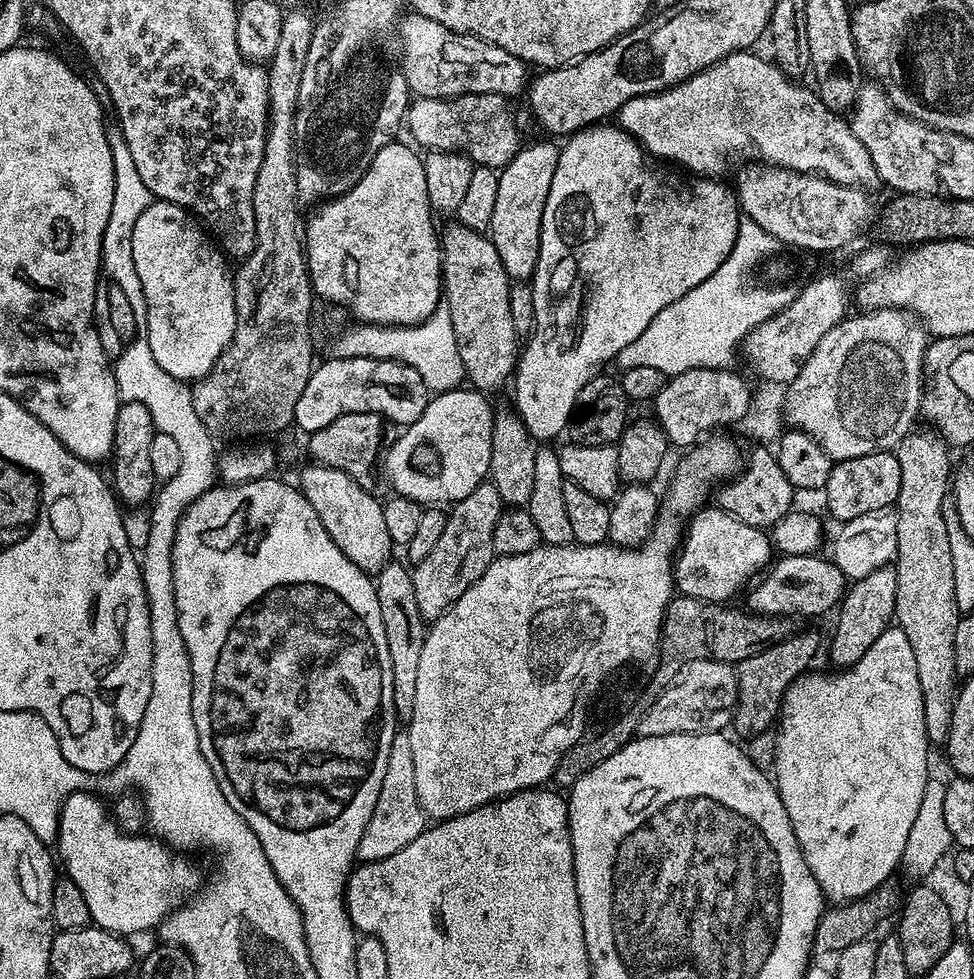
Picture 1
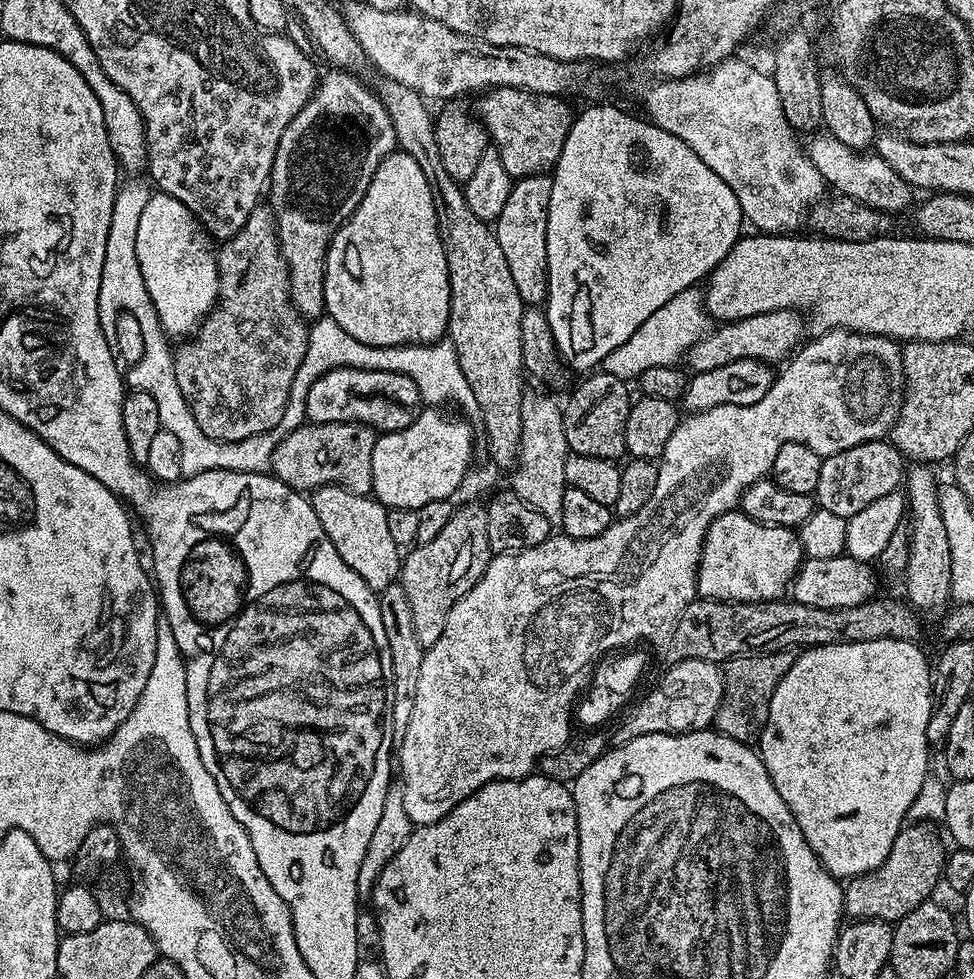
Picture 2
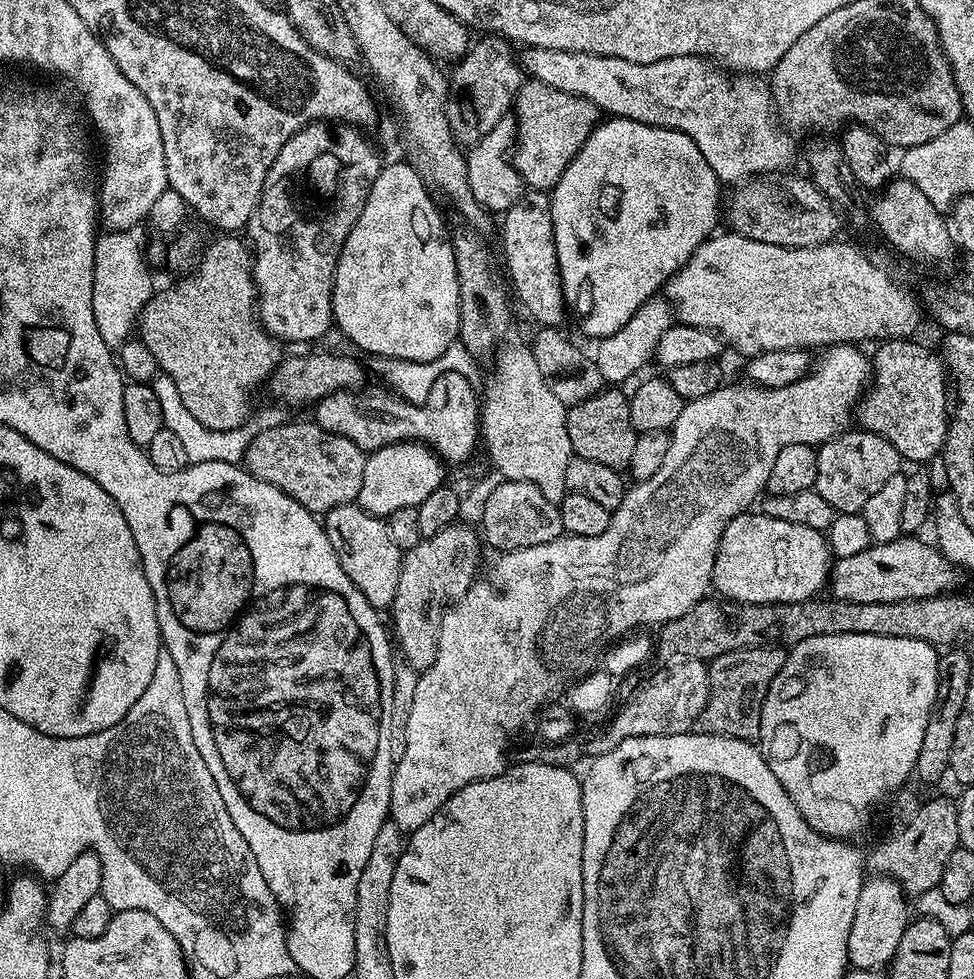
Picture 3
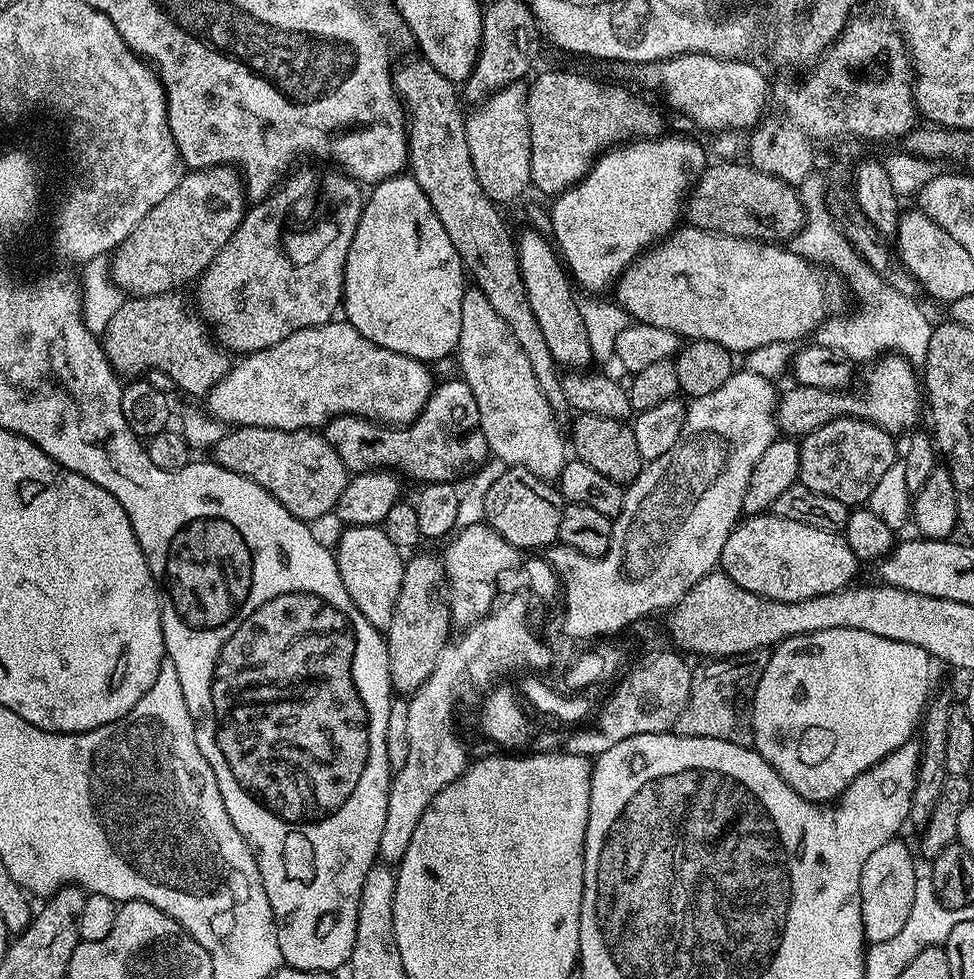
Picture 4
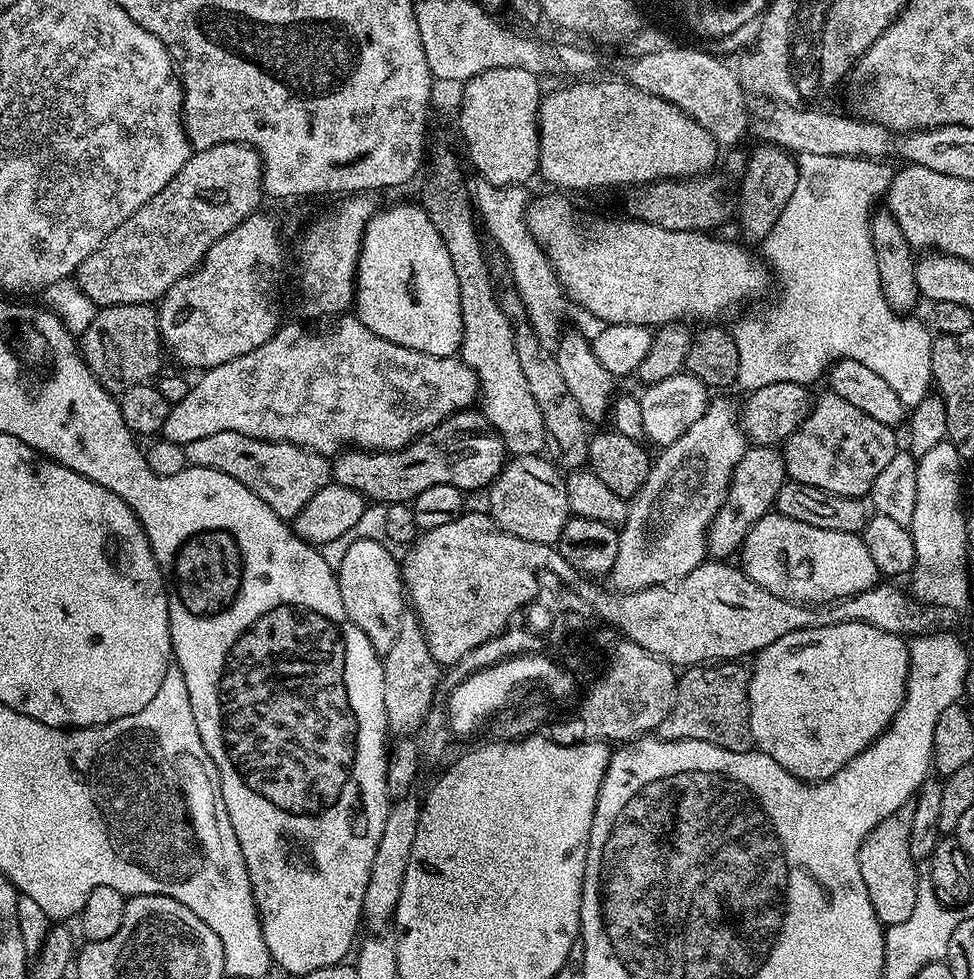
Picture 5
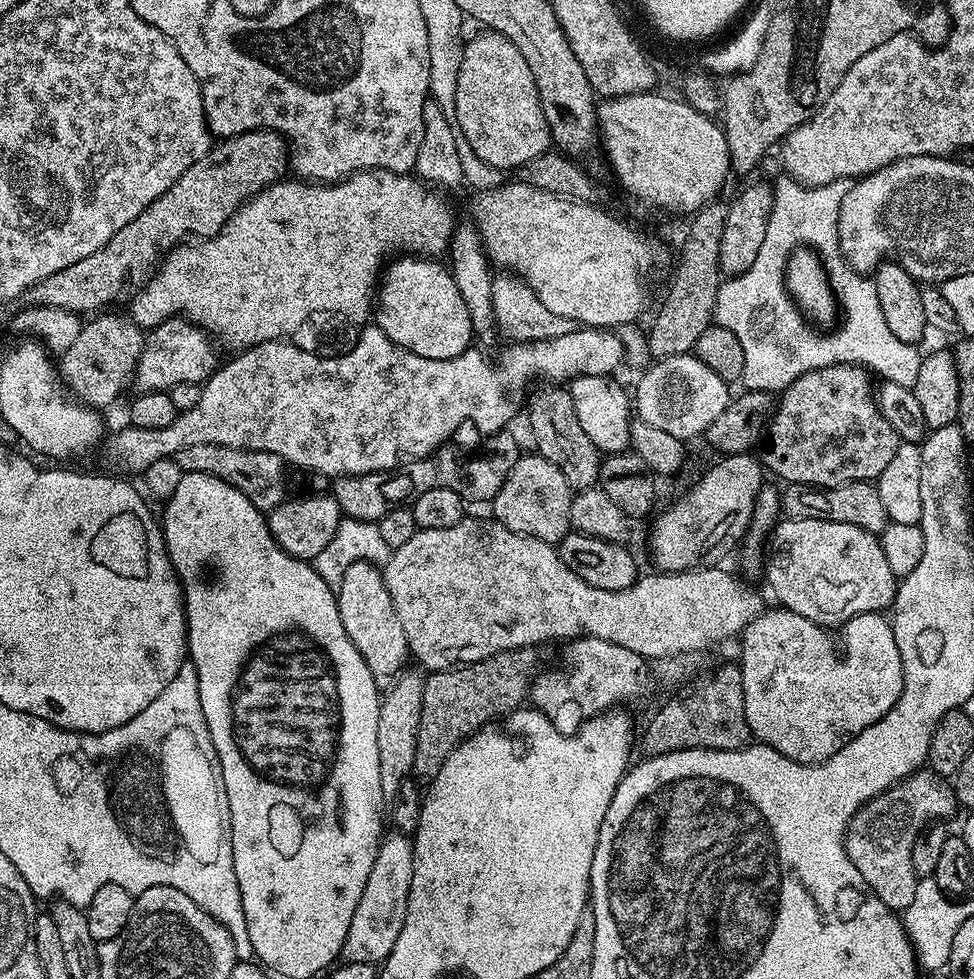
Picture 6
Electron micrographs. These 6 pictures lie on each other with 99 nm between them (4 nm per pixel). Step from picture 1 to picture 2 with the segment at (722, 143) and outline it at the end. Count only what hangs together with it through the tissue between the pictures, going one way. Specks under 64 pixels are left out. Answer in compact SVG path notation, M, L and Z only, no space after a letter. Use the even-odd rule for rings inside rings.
M827 134L807 141L806 151L816 169L822 174L825 185L832 187L833 184L836 187L833 189L839 195L849 196L874 210L889 214L897 214L896 212L902 211L908 203L913 203L912 185L905 182L902 174L898 174L898 170L894 170L894 166L890 166L890 162L886 162L880 156L855 152L850 146L838 142L838 138Z

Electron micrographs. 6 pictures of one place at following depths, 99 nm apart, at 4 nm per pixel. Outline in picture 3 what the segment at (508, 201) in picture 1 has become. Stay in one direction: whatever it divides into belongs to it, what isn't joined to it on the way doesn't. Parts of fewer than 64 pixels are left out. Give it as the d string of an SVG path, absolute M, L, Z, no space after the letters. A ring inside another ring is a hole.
M525 190L518 202L514 202L514 206L503 213L502 220L504 225L500 228L500 244L504 247L504 264L508 267L506 276L515 299L518 304L520 299L521 306L537 320L537 325L560 328L566 305L558 270L558 250L554 246L554 222L549 193L544 190Z

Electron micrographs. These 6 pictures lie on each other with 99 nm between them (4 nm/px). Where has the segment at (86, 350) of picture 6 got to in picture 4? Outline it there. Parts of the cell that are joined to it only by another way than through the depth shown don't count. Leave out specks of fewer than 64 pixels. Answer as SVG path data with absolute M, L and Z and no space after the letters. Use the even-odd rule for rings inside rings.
M175 291L125 299L103 332L104 353L121 378L139 377L149 368L162 370L174 378L181 393L204 398L228 373L230 356L216 343L208 325L193 311L189 301L187 304L180 295Z

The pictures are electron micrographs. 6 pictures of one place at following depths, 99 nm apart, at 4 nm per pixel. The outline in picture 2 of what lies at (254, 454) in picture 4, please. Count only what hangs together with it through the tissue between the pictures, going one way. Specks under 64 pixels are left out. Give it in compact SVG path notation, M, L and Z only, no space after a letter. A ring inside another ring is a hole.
M307 422L290 434L274 450L271 475L295 492L311 494L322 486L337 484L359 496L371 493L374 482L372 455L377 433L354 422Z

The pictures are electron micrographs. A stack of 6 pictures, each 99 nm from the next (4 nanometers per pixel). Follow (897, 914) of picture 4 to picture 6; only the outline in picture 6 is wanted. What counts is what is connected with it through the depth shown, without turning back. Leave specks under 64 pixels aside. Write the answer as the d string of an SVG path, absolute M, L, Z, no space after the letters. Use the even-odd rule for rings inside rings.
M921 770L907 776L893 788L887 788L881 796L875 796L869 804L862 805L856 817L848 822L848 830L844 833L844 849L854 862L854 870L862 874L865 884L872 893L897 914L903 914L914 902L917 876L914 874L914 862L910 862L910 854L914 851L914 838L927 824L944 822L952 811L957 811L956 796L952 793L952 785L945 777L936 775L931 770Z

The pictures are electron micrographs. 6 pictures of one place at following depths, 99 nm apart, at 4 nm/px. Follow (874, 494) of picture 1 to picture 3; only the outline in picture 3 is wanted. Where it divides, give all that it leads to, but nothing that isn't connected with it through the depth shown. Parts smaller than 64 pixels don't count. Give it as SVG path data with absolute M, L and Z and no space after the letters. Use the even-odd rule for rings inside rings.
M845 430L816 448L818 474L814 489L839 514L842 512L863 513L866 502L890 478L901 475L902 458L886 438L863 430Z

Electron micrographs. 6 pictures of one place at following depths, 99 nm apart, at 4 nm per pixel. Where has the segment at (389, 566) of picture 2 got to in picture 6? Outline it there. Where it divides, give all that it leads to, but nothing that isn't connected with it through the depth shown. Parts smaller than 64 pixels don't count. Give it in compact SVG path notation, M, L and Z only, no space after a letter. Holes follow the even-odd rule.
M365 560L354 562L354 566L342 574L342 582L335 589L335 594L346 638L354 642L366 666L370 666L370 674L374 674L377 682L388 682L399 676L405 667L404 659L409 659L410 653L406 630L402 630L398 610L394 610L394 602L390 598L390 590L386 590L383 571Z

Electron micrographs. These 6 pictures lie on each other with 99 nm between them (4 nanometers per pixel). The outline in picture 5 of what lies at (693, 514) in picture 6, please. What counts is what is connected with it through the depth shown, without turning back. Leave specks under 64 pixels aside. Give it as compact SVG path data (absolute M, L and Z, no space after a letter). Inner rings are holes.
M750 446L742 456L742 462L732 475L728 496L718 510L714 522L708 528L708 556L713 561L724 562L731 554L739 553L746 534L763 516L773 511L778 490L786 483L784 454L776 446Z

